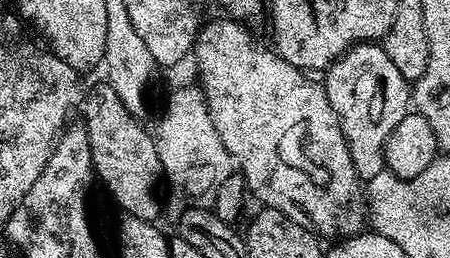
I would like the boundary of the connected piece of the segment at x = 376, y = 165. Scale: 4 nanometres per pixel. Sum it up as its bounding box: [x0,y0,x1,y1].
[323,43,411,183]

